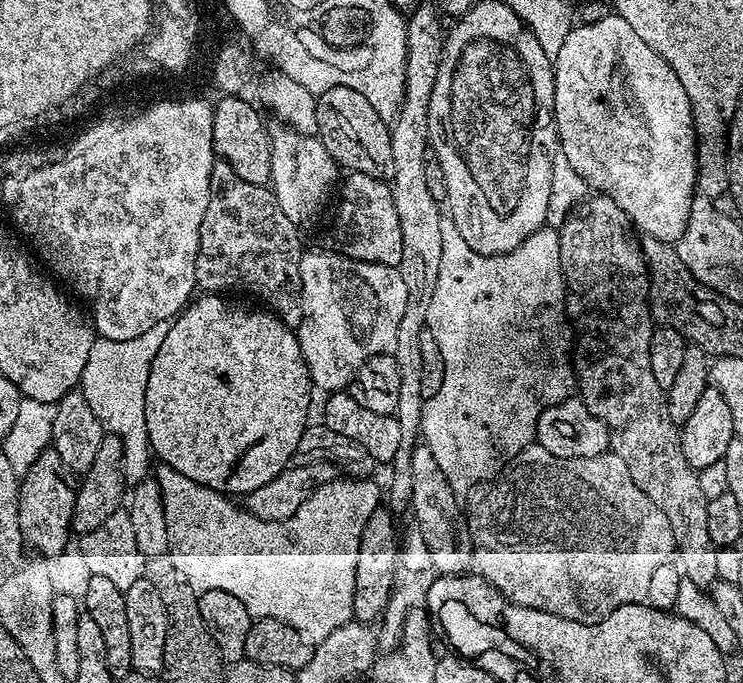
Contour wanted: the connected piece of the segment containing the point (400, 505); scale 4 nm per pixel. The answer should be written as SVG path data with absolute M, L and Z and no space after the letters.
M421 2L418 10L407 17L406 46L406 86L404 101L391 121L392 145L394 146L394 178L390 182L394 210L398 210L398 222L402 222L402 262L399 270L402 282L406 282L406 310L402 322L398 322L398 346L395 350L398 375L401 376L398 393L398 410L395 418L402 426L402 443L398 454L394 454L390 465L392 481L386 484L386 504L393 513L407 513L412 506L414 477L410 472L410 458L421 439L423 406L426 397L422 394L422 330L428 323L428 307L434 294L434 282L438 282L438 265L442 259L442 208L430 194L426 183L426 150L430 146L428 138L428 111L430 94L438 78L438 66L442 62L442 50L446 35L446 24L440 21L441 13L437 5Z

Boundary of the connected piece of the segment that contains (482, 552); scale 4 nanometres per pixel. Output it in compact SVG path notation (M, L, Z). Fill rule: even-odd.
M533 442L513 457L503 471L469 490L466 497L466 515L472 535L472 548L476 551L474 564L479 575L490 581L507 600L518 606L542 610L546 614L558 614L562 618L570 618L583 624L597 624L599 620L605 620L611 612L618 610L618 606L645 603L650 594L650 578L653 577L654 570L669 563L676 552L674 530L670 530L666 514L662 514L662 510L658 510L658 506L654 506L654 502L650 502L650 498L646 498L642 490L638 490L638 482L634 482L634 478L630 476L630 466L626 466L622 457L611 450L598 458L558 458L550 454L550 450Z

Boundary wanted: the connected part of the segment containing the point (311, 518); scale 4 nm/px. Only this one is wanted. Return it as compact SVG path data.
M160 464L154 477L162 488L164 506L167 512L171 551L182 574L194 586L197 593L206 590L226 590L234 594L242 606L255 619L278 618L286 626L294 626L313 645L318 645L340 626L346 626L353 619L354 590L360 539L368 519L382 504L382 488L372 478L337 478L326 486L314 490L306 502L290 518L266 522L254 518L243 507L212 508L214 493L209 488L178 474L168 464Z

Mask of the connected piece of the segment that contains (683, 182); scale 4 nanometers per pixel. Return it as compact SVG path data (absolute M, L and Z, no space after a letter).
M611 14L600 22L589 25L577 23L566 34L566 42L562 42L562 50L554 57L554 118L556 119L556 138L558 152L564 160L573 168L575 175L583 180L589 189L595 190L599 195L614 198L618 206L637 229L641 228L644 236L653 236L667 244L675 244L682 238L682 234L688 226L688 219L692 210L692 202L697 195L696 187L696 131L694 130L694 118L690 110L690 98L686 98L686 89L682 82L678 82L678 74L670 70L666 58L654 50L654 46L646 46L642 39L626 18Z

